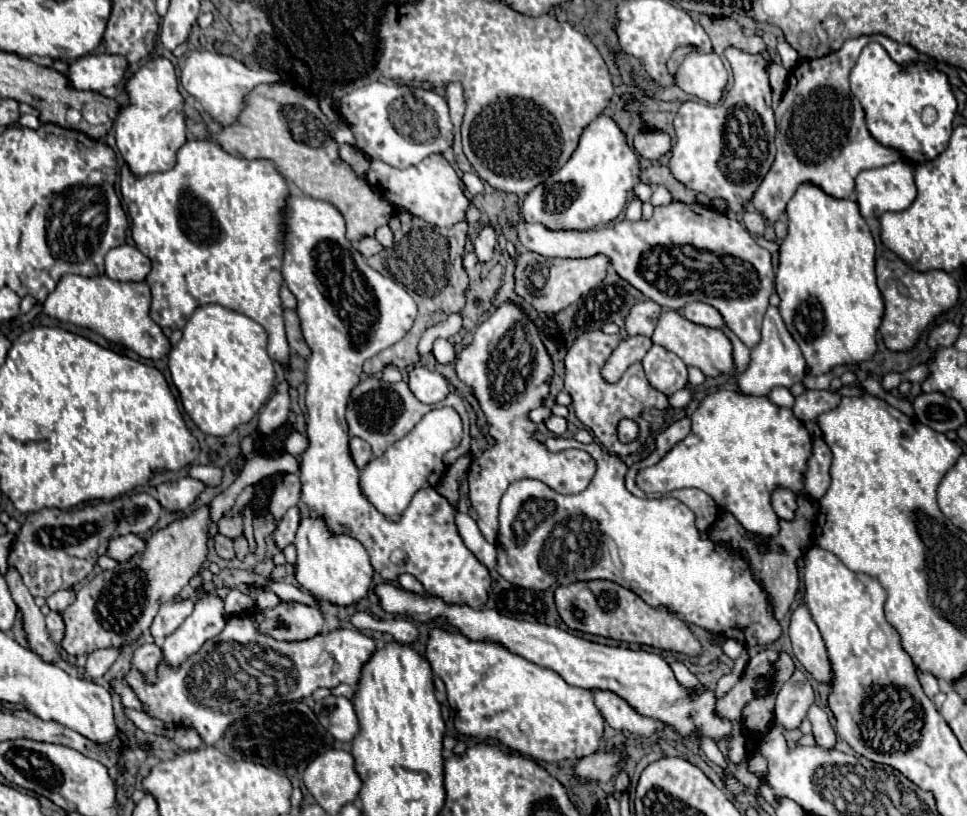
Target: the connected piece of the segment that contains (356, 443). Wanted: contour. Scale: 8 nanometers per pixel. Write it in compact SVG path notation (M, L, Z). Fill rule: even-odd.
M350 438L350 456L352 456L356 468L362 470L372 458L370 444L366 444L362 438Z

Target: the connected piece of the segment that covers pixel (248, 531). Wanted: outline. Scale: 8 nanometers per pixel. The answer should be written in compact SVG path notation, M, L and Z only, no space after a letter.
M249 505L244 506L241 511L244 516L244 536L248 541L250 552L254 552L256 543L253 536L253 511Z

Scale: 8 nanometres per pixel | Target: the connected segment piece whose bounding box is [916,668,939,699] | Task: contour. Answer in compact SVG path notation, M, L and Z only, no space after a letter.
M916 668L918 679L924 690L924 693L932 699L935 695L939 693L939 684L937 679L932 676L932 674L924 673Z

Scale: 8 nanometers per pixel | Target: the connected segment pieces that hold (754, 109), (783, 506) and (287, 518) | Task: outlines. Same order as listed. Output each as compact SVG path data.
M726 48L726 60L732 66L732 90L718 102L682 102L674 118L676 144L668 162L676 180L708 198L728 200L728 212L742 212L754 190L770 170L776 146L776 122L771 108L772 89L768 60L762 54L746 54L738 48Z
M778 488L772 496L772 506L782 520L794 520L796 514L796 496L790 490Z
M294 506L276 524L276 530L272 532L272 538L274 538L274 544L276 544L278 550L284 550L286 546L290 546L294 542L294 536L296 536L296 530L298 530L298 522L300 522L300 508Z

